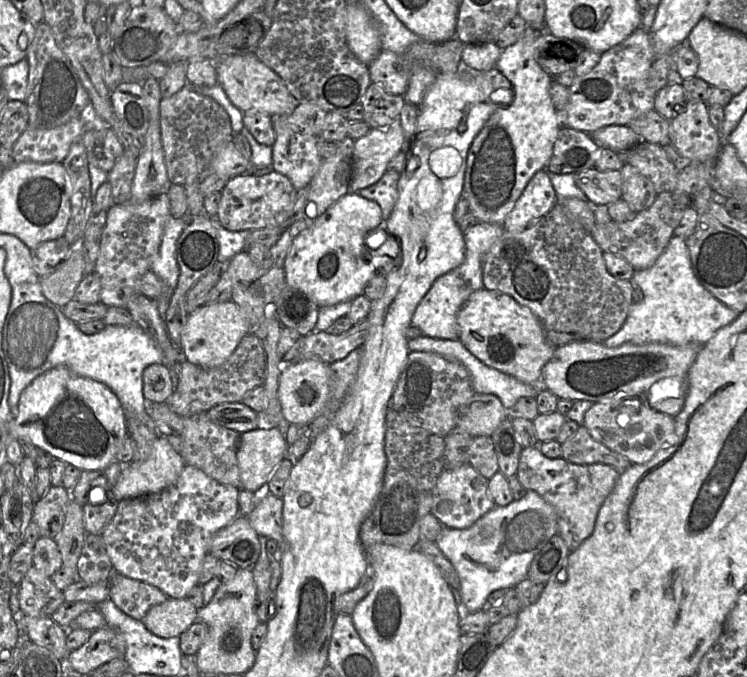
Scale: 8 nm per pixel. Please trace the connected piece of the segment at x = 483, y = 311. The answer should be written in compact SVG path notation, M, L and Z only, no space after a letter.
M483 287L470 295L457 322L459 340L479 360L525 383L541 386L542 369L557 347L547 340L541 323L529 308L508 294Z

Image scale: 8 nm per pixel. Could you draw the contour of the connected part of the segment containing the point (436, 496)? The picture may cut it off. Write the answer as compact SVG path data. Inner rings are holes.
M464 464L455 469L445 468L434 489L431 513L444 527L465 529L472 526L496 506L489 491L488 481L471 464Z

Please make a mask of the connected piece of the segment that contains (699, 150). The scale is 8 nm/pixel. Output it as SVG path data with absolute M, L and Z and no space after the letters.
M702 101L687 102L685 108L670 120L669 135L677 152L689 161L715 161L721 149L721 135L710 122L708 106Z

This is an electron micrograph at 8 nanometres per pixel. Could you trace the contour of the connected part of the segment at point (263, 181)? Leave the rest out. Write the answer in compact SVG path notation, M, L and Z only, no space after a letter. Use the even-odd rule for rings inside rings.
M276 171L264 176L245 172L230 178L221 193L216 219L228 230L242 231L280 226L293 210L297 190L285 175Z

